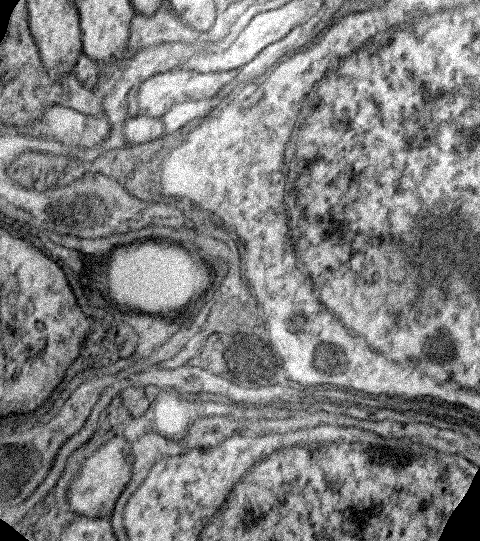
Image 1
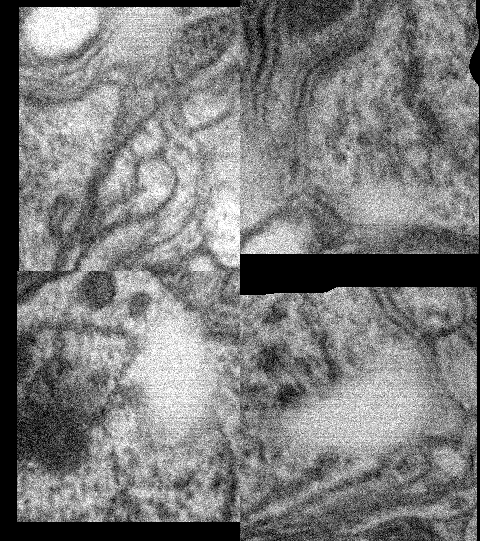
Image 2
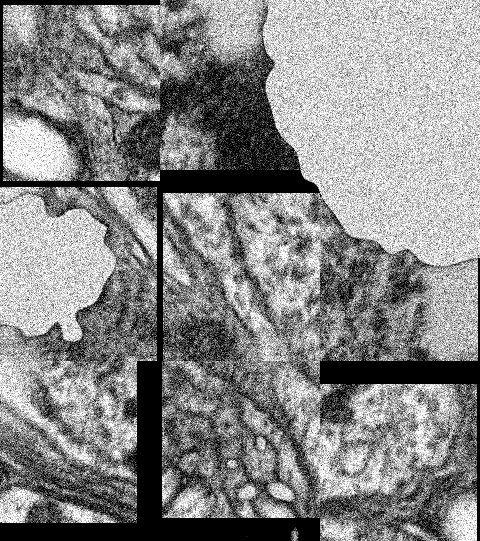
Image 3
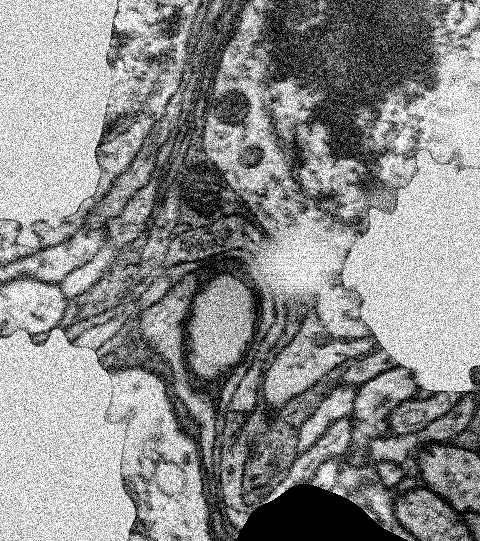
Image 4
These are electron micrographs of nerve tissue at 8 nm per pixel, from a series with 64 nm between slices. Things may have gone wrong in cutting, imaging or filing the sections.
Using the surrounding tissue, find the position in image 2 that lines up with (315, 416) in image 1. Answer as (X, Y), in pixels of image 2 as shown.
(297, 516)

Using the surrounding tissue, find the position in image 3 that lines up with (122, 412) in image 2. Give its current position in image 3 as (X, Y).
(182, 117)

